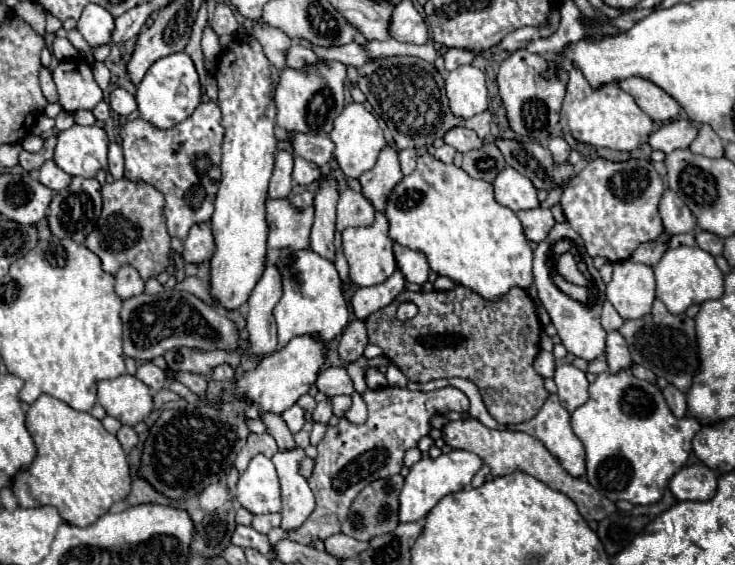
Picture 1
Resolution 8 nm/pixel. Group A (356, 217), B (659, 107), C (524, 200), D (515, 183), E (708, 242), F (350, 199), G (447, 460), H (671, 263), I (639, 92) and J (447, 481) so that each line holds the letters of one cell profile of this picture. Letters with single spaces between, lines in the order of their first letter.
A F
B I
C D
E
G J
H

